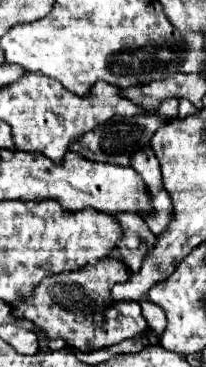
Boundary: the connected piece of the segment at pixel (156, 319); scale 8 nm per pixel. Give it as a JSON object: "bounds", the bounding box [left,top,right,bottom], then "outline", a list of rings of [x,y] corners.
{"bounds":[140,297,166,335],"outline":[[[146,297],[140,301],[140,305],[142,305],[142,315],[148,321],[148,329],[154,331],[156,335],[162,335],[164,331],[158,331],[158,327],[166,325],[166,317],[164,317],[162,309],[158,305],[154,305],[152,301],[148,301]]]}

